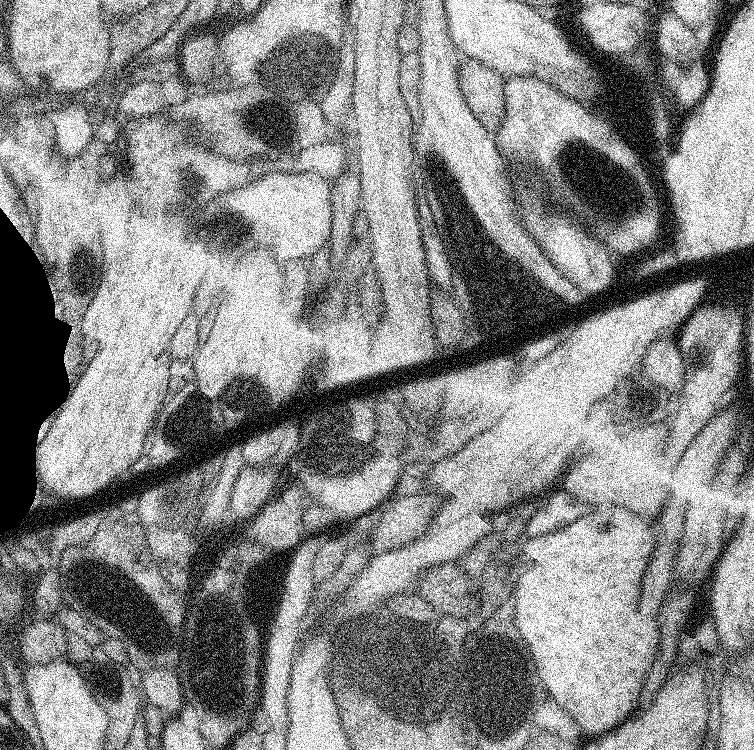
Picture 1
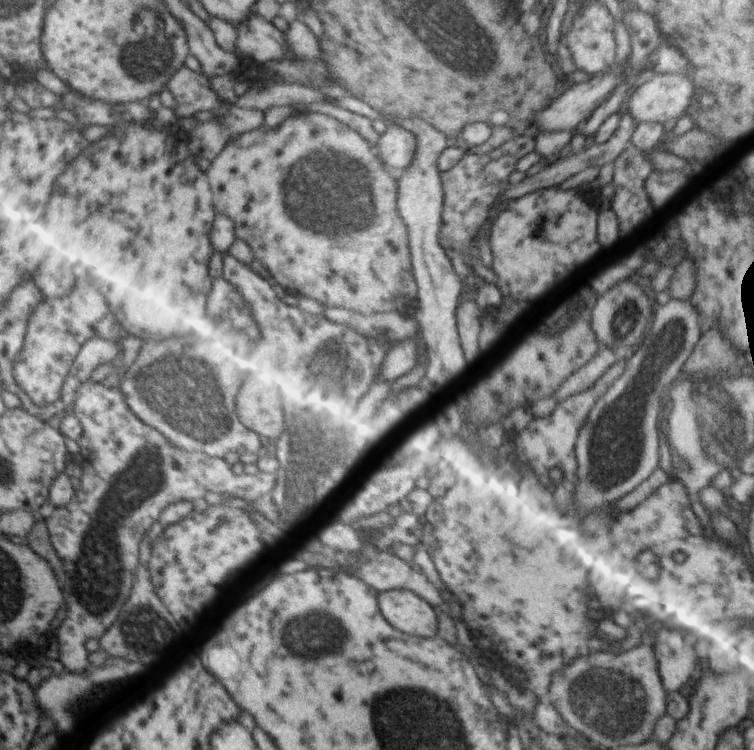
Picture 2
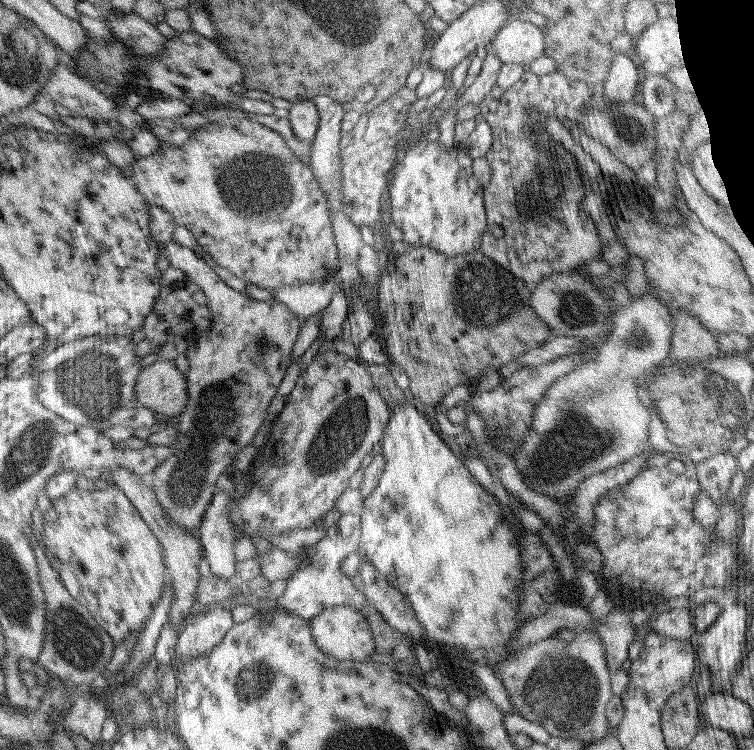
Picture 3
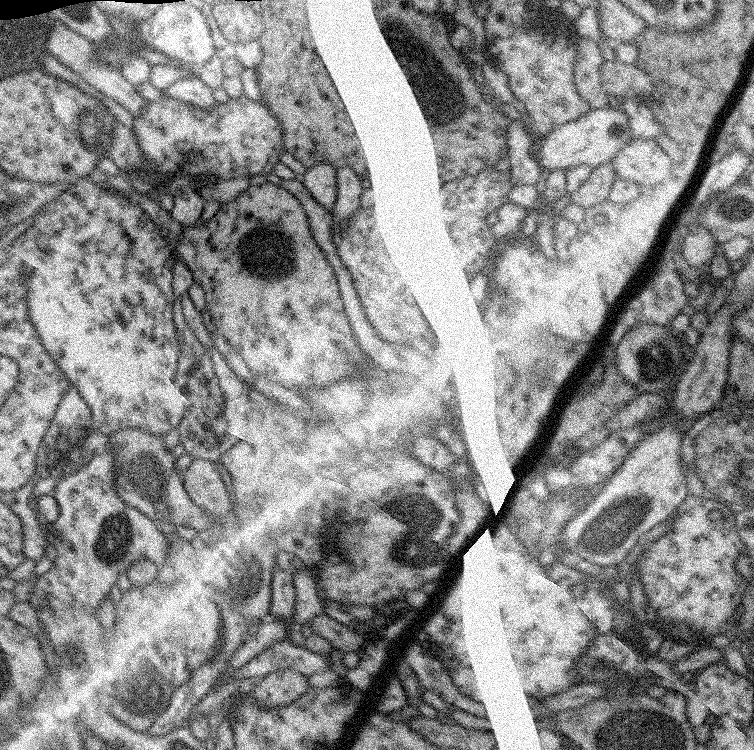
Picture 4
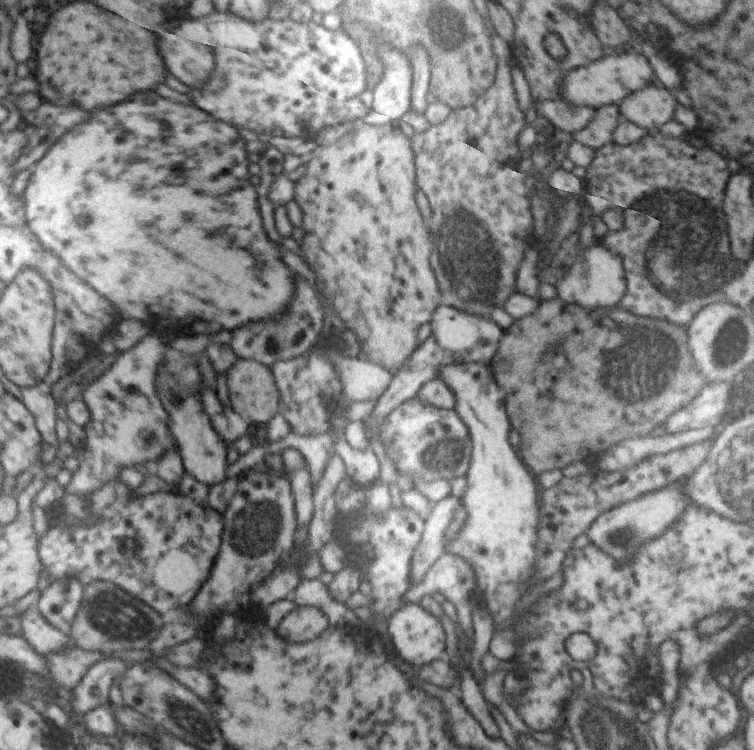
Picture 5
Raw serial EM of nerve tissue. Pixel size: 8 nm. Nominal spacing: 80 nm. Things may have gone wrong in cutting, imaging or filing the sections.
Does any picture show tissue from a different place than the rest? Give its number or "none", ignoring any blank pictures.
1

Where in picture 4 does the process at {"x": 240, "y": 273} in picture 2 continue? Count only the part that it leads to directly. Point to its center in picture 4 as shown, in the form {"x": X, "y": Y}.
{"x": 272, "y": 473}

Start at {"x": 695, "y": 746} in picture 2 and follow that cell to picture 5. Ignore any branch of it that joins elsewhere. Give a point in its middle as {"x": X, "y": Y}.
{"x": 703, "y": 565}

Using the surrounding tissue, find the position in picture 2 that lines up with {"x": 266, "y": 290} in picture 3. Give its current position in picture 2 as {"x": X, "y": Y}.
{"x": 331, "y": 316}

